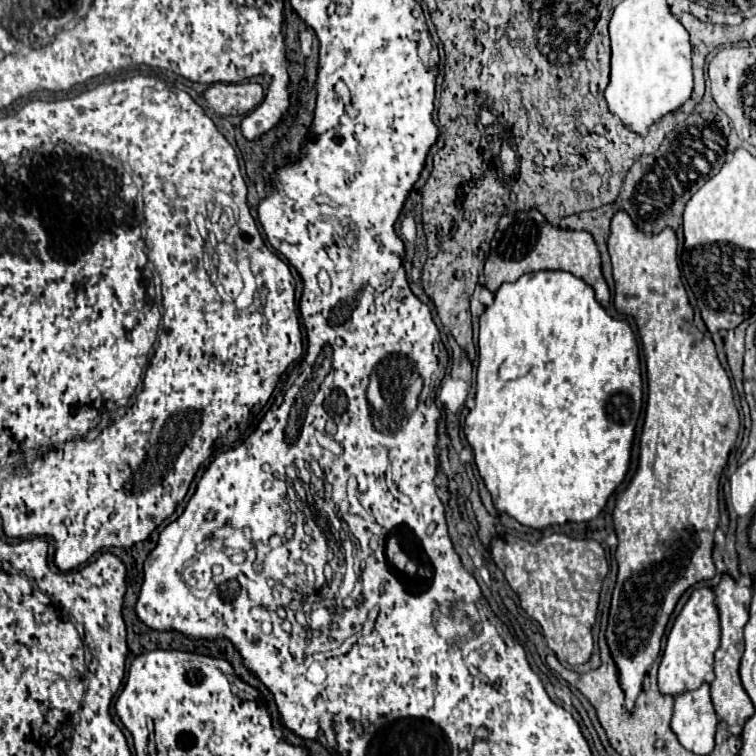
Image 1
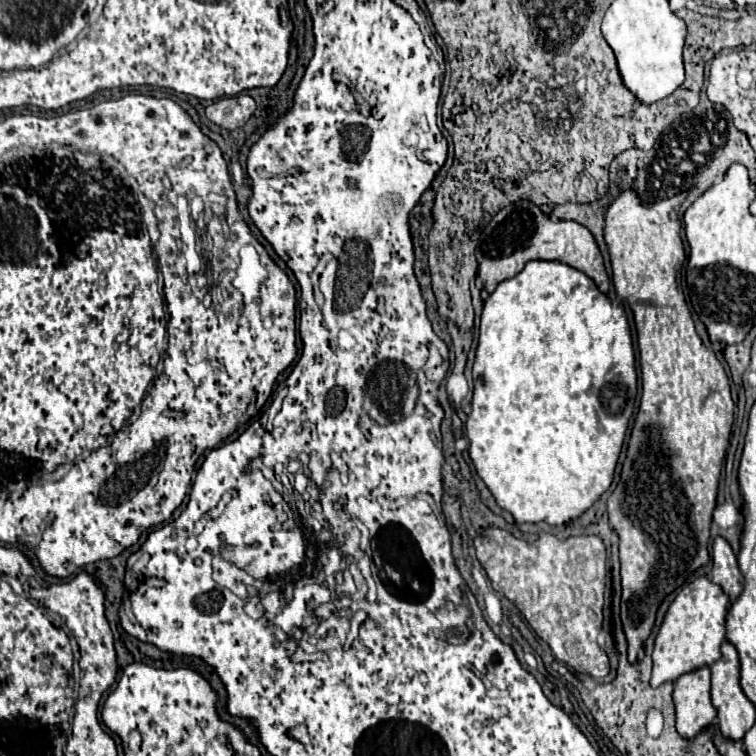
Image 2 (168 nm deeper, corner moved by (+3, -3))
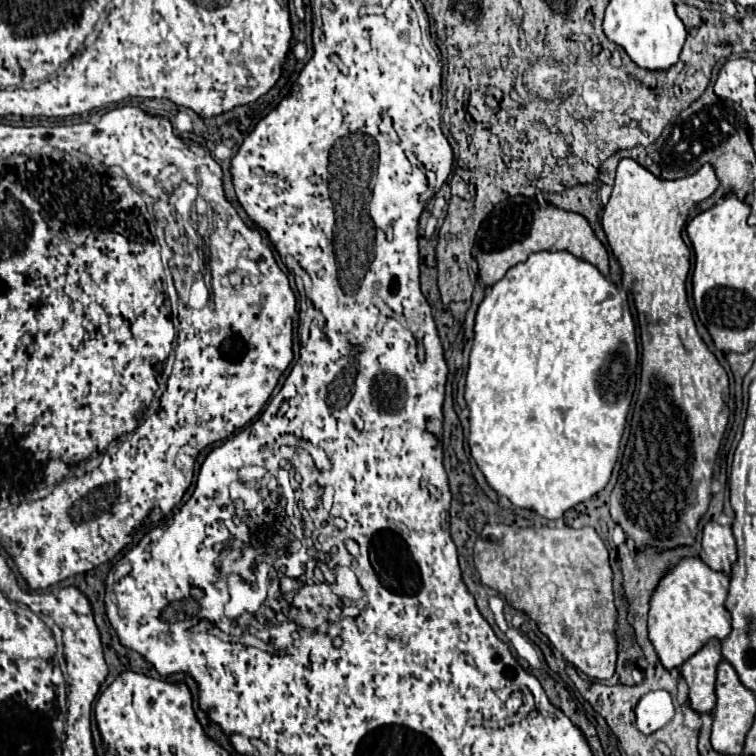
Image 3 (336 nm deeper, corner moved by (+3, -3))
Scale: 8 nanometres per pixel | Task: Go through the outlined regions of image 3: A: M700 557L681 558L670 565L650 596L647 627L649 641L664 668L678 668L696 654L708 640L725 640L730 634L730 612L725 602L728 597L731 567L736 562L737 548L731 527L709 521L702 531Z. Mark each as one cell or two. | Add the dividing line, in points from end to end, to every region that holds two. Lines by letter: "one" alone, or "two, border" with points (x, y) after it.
A: two, border (699, 557), (713, 569), (723, 571), (728, 575)

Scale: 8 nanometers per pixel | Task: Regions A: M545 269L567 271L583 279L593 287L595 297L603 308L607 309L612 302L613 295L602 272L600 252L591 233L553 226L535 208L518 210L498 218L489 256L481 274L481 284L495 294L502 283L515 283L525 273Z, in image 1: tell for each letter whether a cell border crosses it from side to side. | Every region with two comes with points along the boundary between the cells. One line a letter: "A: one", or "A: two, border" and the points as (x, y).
A: one

